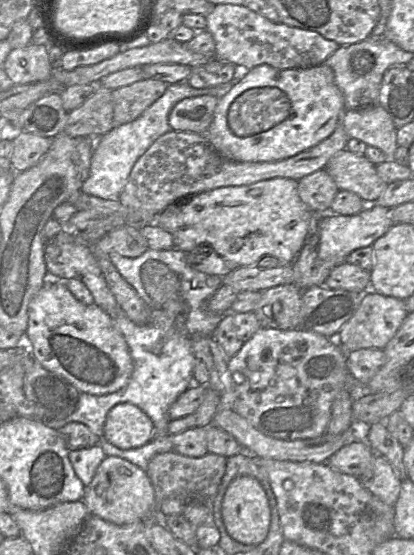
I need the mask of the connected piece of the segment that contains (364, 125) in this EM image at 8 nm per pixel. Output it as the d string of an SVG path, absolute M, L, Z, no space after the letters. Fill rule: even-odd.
M379 104L344 110L341 117L347 135L380 149L386 161L395 161L397 129L389 113Z

